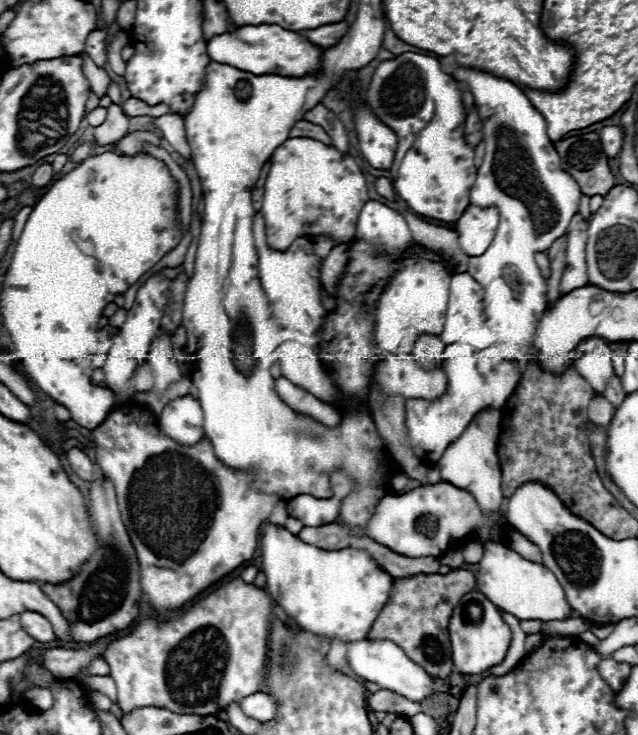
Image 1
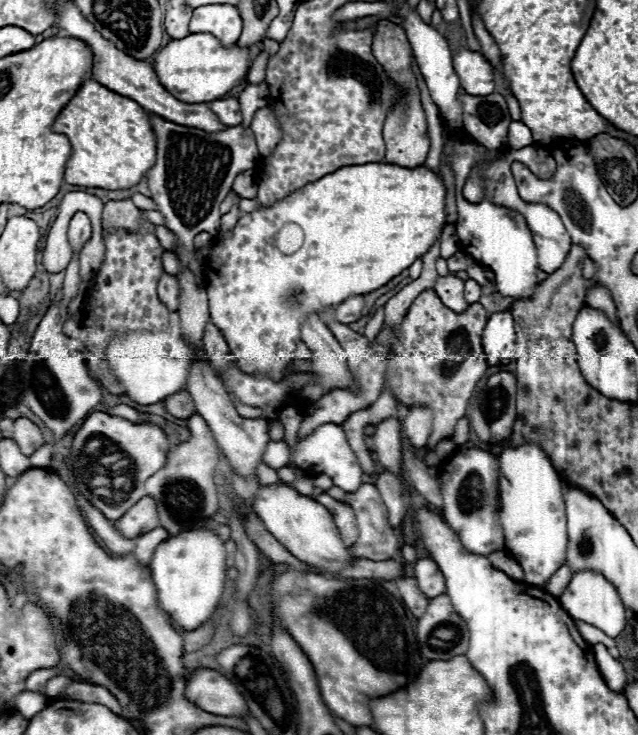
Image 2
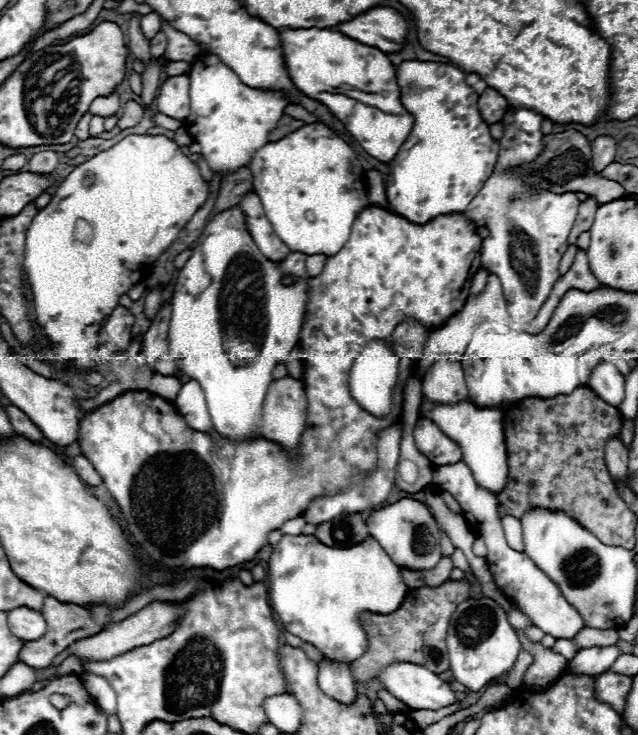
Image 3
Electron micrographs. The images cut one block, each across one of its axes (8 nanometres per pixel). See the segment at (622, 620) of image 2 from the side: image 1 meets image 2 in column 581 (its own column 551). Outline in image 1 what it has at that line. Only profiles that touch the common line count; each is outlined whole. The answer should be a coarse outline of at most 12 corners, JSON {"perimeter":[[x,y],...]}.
{"perimeter":[[478,532],[478,590],[518,620],[564,620],[554,574]]}

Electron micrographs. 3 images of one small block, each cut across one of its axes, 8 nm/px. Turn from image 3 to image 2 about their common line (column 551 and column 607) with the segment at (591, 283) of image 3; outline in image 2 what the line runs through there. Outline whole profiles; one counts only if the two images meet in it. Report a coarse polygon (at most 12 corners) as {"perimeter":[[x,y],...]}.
{"perimeter":[[600,286],[590,288],[588,306],[618,324],[616,306]]}

